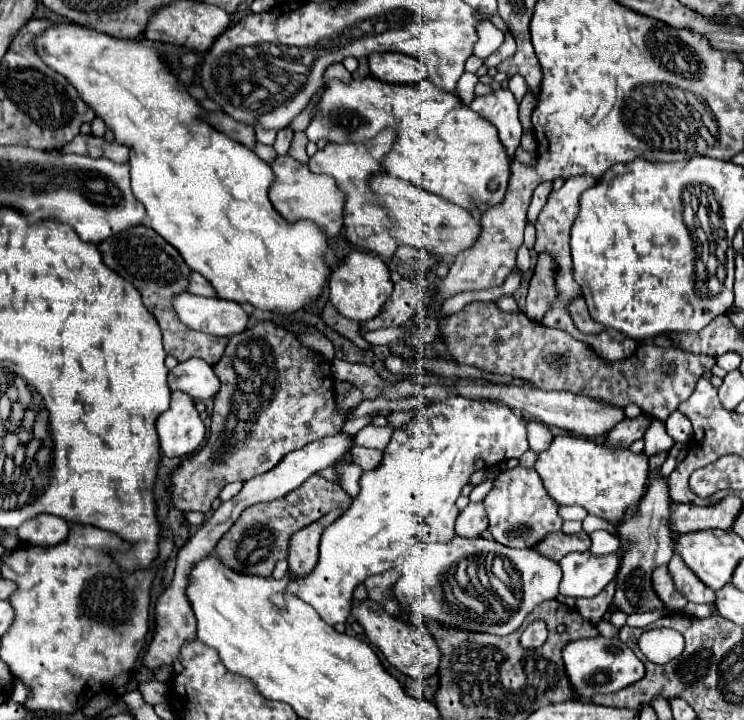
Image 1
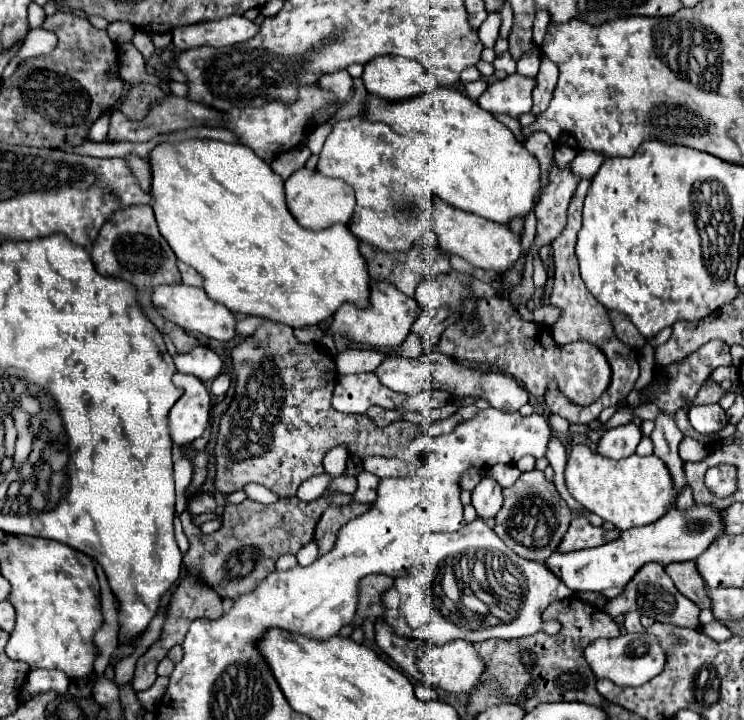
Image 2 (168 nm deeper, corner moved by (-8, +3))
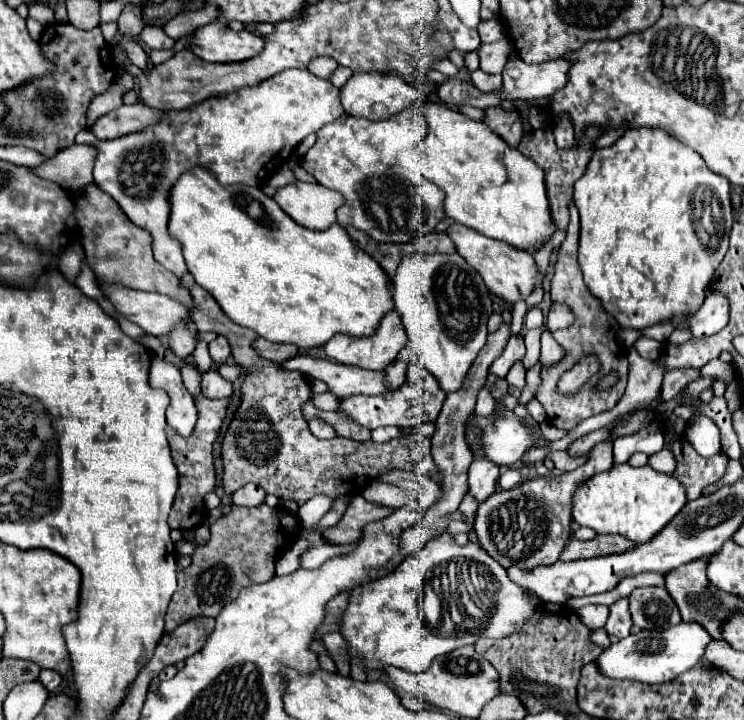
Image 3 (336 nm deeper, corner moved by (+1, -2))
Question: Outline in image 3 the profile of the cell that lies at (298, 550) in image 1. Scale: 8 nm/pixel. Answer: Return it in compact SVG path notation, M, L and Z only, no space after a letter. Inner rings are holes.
M354 495L352 499L348 499L348 509L346 509L342 521L336 527L326 529L324 537L336 545L354 543L362 537L362 531L368 523L380 521L380 519L392 515L392 511L394 511L392 507L370 503L362 495Z

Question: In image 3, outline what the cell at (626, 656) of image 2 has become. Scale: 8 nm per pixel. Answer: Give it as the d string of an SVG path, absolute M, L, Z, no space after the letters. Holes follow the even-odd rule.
M678 623L664 631L640 631L616 645L610 645L596 659L600 671L610 679L632 679L640 683L666 683L692 669L700 659L704 659L704 649L712 637L696 623Z

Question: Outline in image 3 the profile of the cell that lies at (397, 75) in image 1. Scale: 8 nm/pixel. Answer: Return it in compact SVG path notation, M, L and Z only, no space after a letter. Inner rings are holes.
M354 73L348 83L340 89L340 103L348 115L366 117L374 121L400 113L402 109L416 103L419 98L418 91L394 73Z

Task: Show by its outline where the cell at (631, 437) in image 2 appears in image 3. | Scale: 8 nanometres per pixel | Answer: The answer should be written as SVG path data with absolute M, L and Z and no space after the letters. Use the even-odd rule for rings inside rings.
M598 443L590 455L588 461L578 467L576 471L570 473L560 473L554 477L538 477L538 479L530 479L530 481L522 481L518 487L508 489L508 491L496 491L494 495L488 497L488 501L482 501L478 511L476 511L476 521L474 521L474 531L478 535L478 541L482 543L482 549L496 559L502 567L510 567L516 565L524 571L530 571L534 567L540 565L552 565L560 559L560 553L566 549L570 537L572 537L572 501L574 501L574 493L576 489L588 481L590 477L608 471L612 467L612 445L610 443Z

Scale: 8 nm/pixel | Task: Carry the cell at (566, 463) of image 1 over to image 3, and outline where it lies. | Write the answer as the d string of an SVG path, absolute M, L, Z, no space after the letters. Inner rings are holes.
M614 465L610 471L598 473L576 491L574 521L594 529L598 535L622 535L634 543L652 541L686 505L684 485L670 473L654 471L650 465L630 467Z

